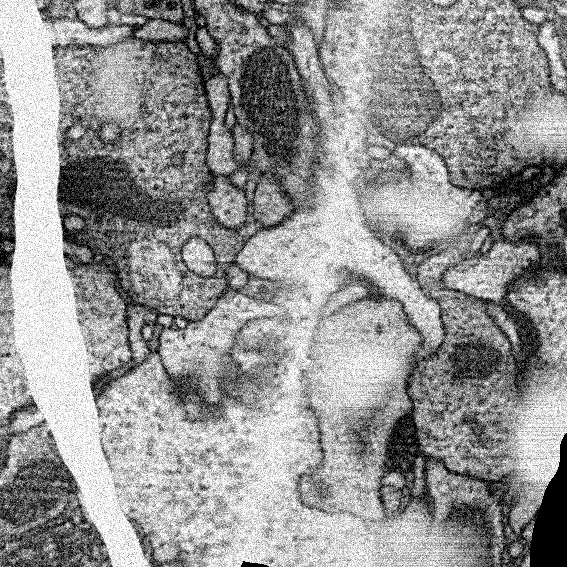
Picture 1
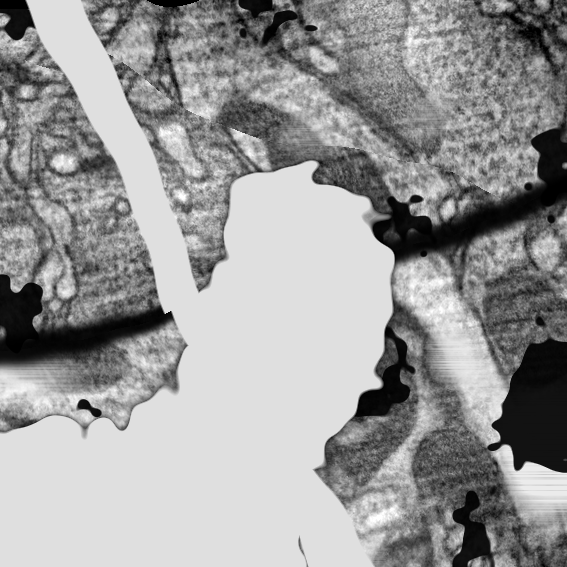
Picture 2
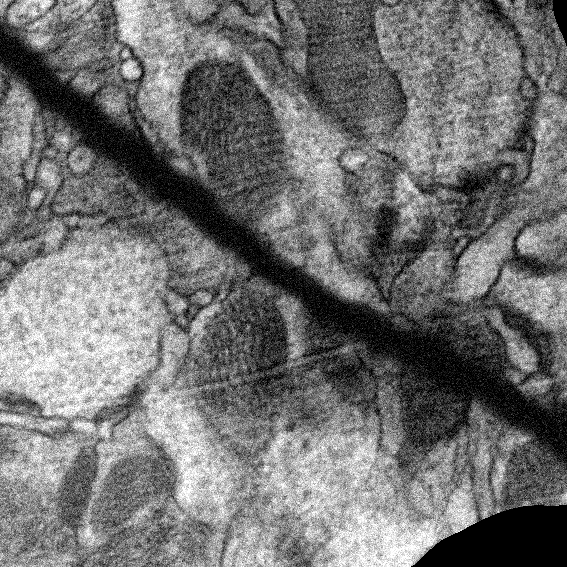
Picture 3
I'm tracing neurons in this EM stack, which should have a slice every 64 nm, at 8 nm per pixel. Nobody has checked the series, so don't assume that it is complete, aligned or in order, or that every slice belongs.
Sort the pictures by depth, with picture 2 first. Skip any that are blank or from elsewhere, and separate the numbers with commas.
2, 3, 1

